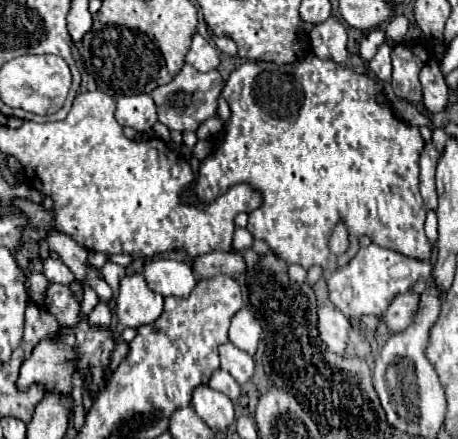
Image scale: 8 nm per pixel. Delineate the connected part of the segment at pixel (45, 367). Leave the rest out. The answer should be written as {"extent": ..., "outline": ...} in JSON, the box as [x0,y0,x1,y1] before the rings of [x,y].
{"extent":[17,314,115,398],"outline":[[[79,314],[79,322],[75,326],[59,326],[55,336],[41,340],[35,348],[29,360],[23,362],[19,378],[17,378],[17,388],[27,390],[33,384],[41,384],[45,392],[55,392],[55,394],[71,394],[73,392],[73,382],[71,376],[75,372],[81,374],[85,380],[87,374],[91,374],[91,398],[97,398],[101,390],[107,388],[107,366],[111,352],[115,348],[115,338],[109,326],[91,326],[85,314]]]}

